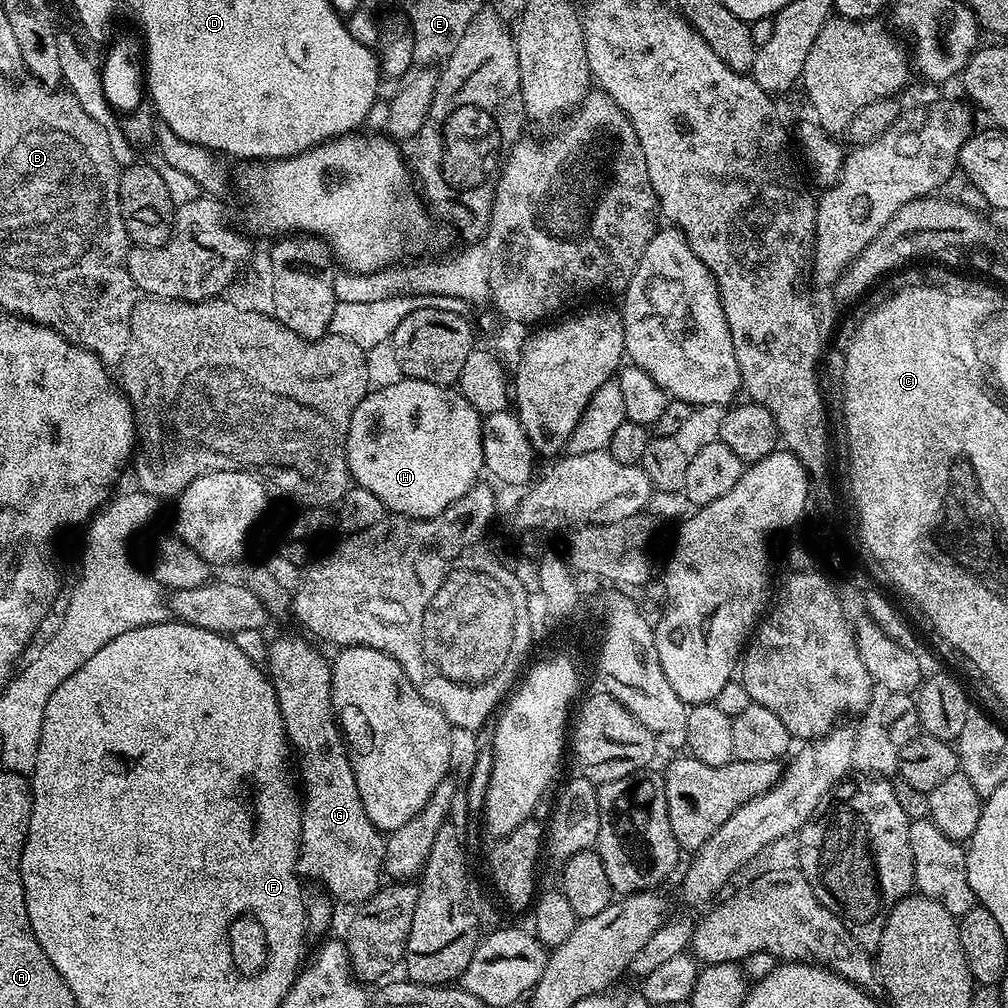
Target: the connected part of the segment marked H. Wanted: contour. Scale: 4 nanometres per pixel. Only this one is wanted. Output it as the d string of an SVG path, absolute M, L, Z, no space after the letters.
M401 378L394 382L393 385L388 385L385 388L376 388L369 391L368 395L362 398L362 402L358 402L358 406L350 418L350 430L348 431L348 441L346 442L348 475L359 487L370 490L370 494L374 494L374 498L378 498L381 505L389 513L407 516L409 520L428 520L432 516L438 515L442 510L446 510L458 498L466 495L469 489L481 479L480 474L482 475L485 471L481 421L480 413L476 412L474 406L470 406L470 402L466 402L464 395L452 386Z

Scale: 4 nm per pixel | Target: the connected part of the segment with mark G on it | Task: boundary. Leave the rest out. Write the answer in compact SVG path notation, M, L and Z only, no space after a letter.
M280 636L268 648L268 668L266 664L266 672L272 682L272 688L276 692L276 701L280 707L282 714L282 722L284 723L284 734L288 738L291 751L294 753L294 760L300 763L300 780L304 783L304 792L302 788L302 811L300 814L300 857L296 863L296 871L300 873L305 881L317 880L322 887L325 888L329 897L337 896L340 900L356 900L355 902L363 902L369 900L374 895L376 889L382 884L382 869L384 867L384 842L385 837L380 829L376 828L368 818L366 812L362 810L362 800L358 794L358 784L354 778L354 770L352 769L352 758L348 754L348 746L344 743L343 735L336 718L336 709L332 706L332 666L329 657L324 657L315 643L307 644L303 640L305 637L300 636Z

